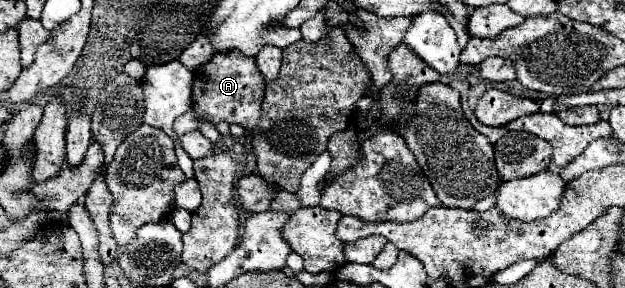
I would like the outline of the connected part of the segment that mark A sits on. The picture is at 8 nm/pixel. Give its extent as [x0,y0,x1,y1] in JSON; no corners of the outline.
[173,50,265,136]

